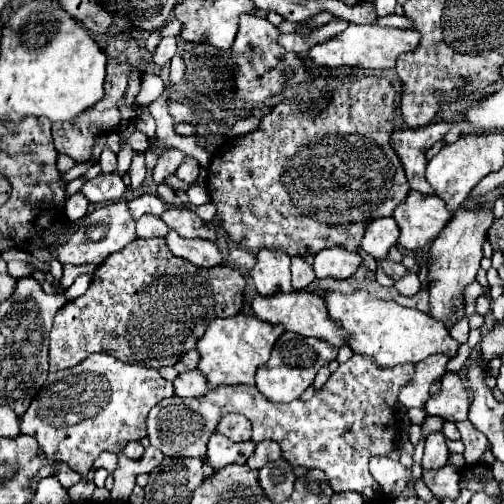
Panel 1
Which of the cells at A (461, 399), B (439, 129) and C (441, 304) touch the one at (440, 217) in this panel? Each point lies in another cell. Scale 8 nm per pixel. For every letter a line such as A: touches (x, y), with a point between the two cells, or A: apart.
A: apart
B: touches (421, 192)
C: touches (442, 229)

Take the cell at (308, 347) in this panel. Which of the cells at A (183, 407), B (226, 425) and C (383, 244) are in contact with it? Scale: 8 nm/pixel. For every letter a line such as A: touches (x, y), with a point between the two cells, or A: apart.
A: touches (273, 401)
B: apart
C: apart

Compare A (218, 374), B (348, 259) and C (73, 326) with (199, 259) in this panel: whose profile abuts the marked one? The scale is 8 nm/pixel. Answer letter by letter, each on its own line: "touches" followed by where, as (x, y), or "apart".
A: apart
B: apart
C: touches (187, 260)

